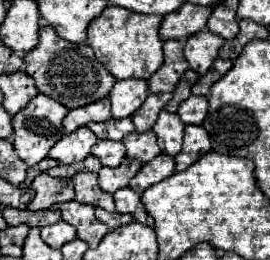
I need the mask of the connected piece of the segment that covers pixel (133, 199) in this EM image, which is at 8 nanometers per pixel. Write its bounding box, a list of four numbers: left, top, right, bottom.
[113,187,153,225]

